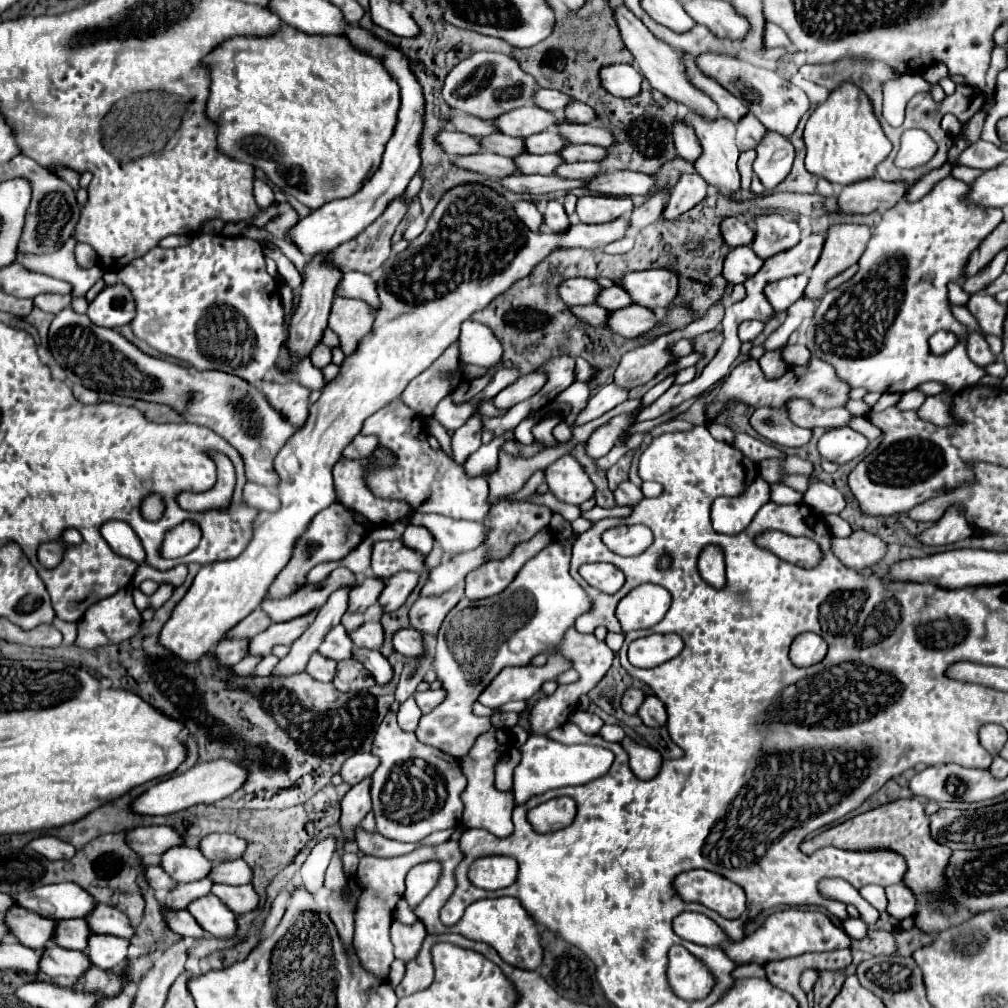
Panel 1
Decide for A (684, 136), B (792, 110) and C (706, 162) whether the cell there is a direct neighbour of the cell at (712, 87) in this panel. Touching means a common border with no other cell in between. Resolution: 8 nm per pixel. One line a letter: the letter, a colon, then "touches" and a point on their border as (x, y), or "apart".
A: apart
B: touches (721, 85)
C: touches (728, 119)

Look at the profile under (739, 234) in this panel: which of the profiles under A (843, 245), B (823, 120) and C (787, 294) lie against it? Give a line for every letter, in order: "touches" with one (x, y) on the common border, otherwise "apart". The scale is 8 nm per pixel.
A: apart
B: apart
C: apart

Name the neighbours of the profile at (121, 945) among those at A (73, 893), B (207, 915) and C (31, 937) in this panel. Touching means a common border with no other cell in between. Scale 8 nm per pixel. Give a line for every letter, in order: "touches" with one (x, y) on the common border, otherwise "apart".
A: apart
B: apart
C: apart

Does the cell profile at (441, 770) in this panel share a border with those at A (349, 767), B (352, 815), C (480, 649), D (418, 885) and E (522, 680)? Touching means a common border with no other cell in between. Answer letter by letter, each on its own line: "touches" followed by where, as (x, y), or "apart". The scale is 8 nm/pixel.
A: touches (378, 759)
B: touches (369, 793)
C: touches (433, 746)
D: apart
E: apart

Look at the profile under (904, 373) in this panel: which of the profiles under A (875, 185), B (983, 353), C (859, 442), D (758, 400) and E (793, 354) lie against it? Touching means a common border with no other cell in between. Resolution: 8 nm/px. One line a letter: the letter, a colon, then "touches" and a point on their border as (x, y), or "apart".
A: touches (892, 206)
B: touches (967, 352)
C: apart
D: touches (833, 368)
E: touches (807, 347)

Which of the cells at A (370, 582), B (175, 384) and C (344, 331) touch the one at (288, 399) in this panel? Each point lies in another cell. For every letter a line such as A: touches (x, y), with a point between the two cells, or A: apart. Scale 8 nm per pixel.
A: apart
B: touches (275, 409)
C: apart

